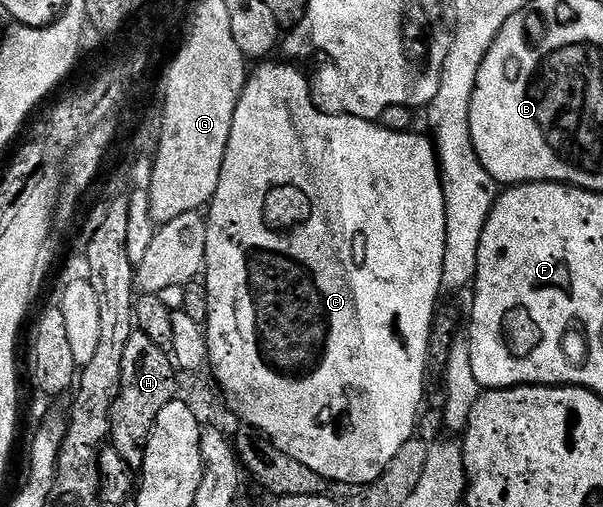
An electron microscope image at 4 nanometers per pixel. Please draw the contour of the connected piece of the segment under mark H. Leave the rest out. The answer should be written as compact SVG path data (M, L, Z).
M134 332L128 339L128 348L124 350L124 363L120 367L120 391L116 395L116 403L110 416L109 444L117 449L118 454L131 463L140 463L146 454L148 439L152 435L152 427L156 423L156 415L160 415L160 407L168 407L168 403L179 396L176 366L167 350L156 347L148 335Z

